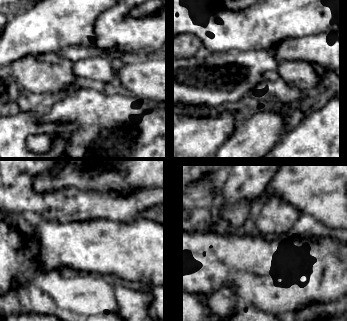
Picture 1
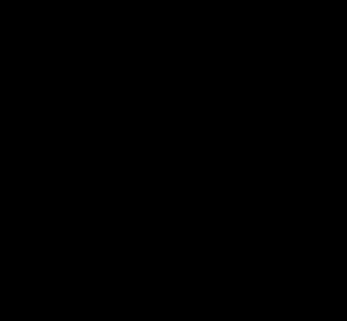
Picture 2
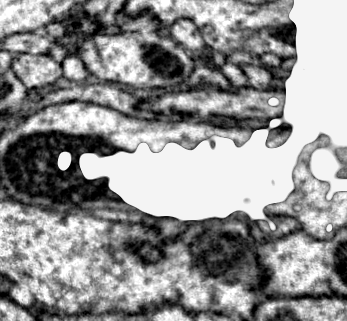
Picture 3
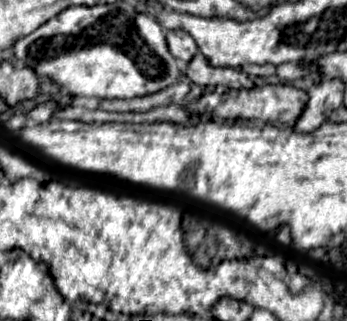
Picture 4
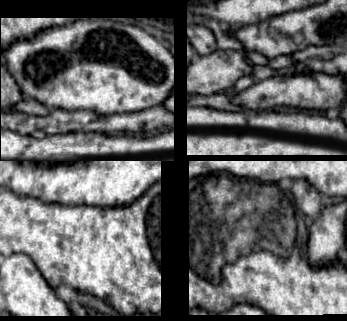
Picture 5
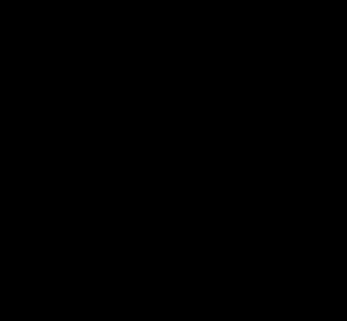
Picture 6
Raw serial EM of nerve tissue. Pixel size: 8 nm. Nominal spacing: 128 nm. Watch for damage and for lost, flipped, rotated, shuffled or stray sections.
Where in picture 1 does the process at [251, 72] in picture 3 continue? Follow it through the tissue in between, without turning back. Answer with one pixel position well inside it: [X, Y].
[301, 75]

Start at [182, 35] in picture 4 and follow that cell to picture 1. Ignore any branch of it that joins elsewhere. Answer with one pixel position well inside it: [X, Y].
[185, 46]

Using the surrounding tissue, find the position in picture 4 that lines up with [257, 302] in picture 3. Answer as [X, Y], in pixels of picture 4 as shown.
[266, 280]

